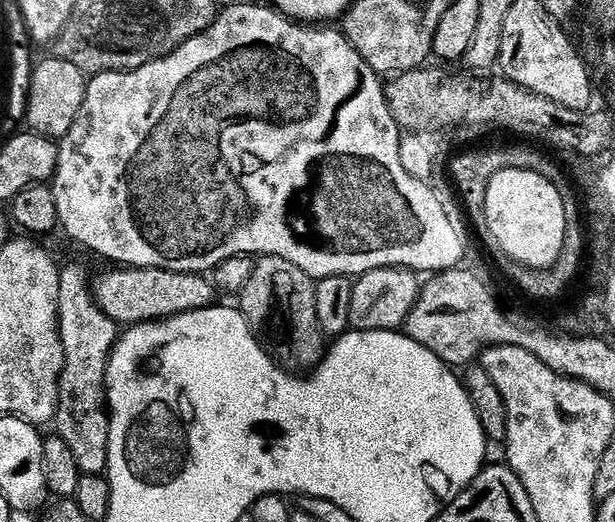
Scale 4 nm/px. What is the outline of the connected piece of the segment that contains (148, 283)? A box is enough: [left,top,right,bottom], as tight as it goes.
[93,266,217,325]

